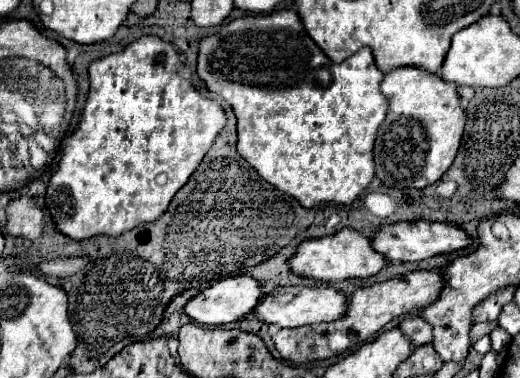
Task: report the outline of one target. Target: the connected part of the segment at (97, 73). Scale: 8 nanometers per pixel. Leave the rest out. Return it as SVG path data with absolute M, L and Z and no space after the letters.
M142 36L122 52L90 64L90 92L82 120L70 136L58 172L52 174L46 190L46 208L62 234L74 240L96 234L120 236L124 230L142 222L154 222L200 166L204 154L226 124L226 112L180 74L182 66L180 52L158 36Z

